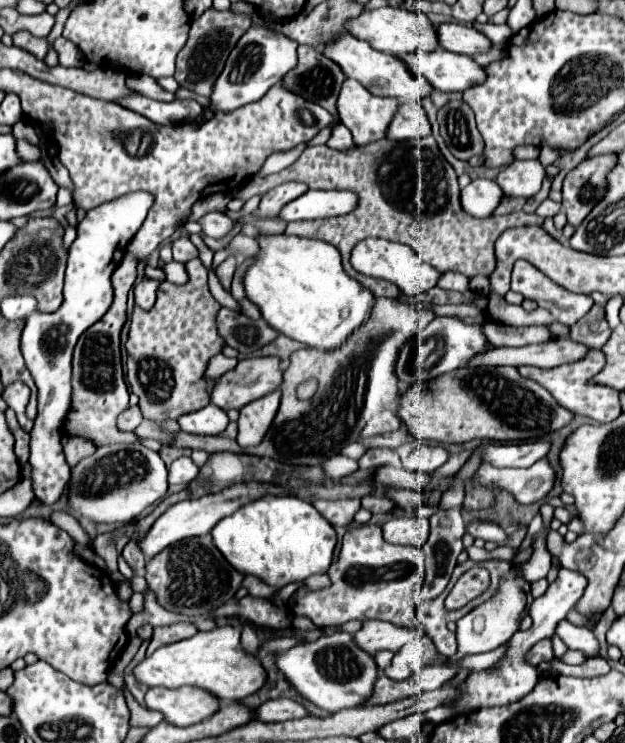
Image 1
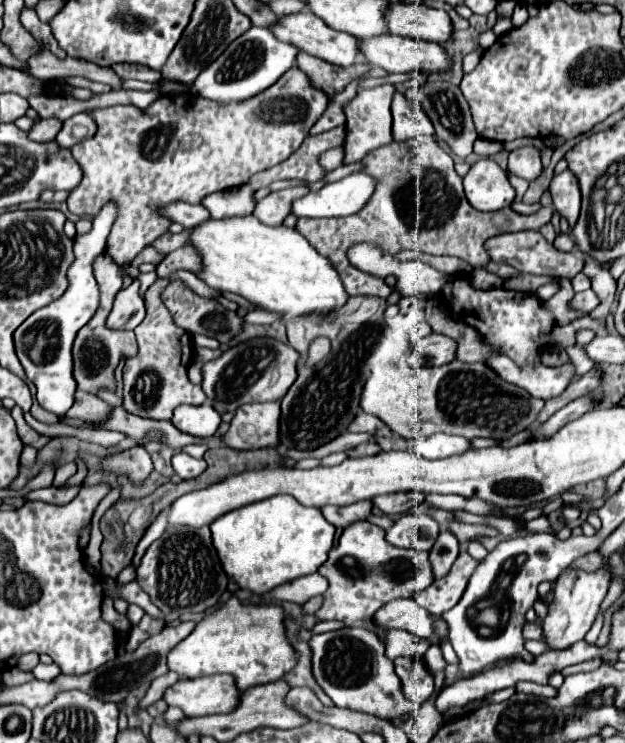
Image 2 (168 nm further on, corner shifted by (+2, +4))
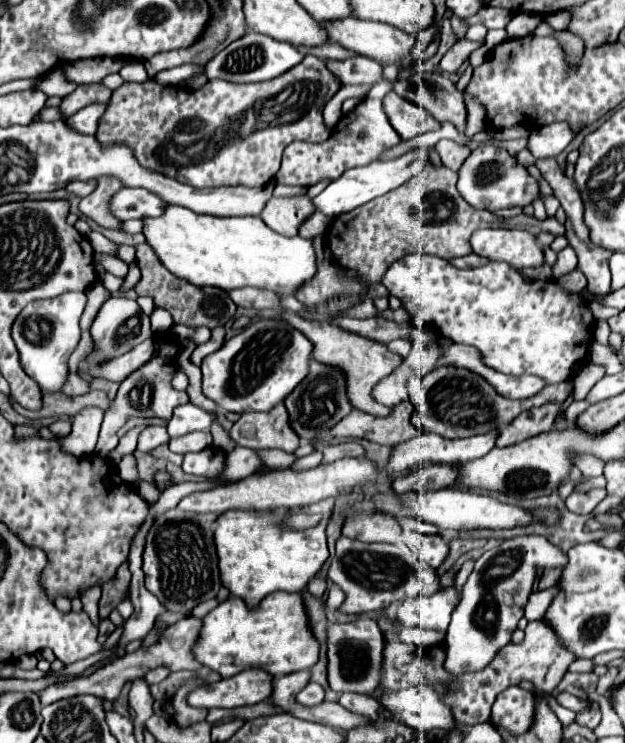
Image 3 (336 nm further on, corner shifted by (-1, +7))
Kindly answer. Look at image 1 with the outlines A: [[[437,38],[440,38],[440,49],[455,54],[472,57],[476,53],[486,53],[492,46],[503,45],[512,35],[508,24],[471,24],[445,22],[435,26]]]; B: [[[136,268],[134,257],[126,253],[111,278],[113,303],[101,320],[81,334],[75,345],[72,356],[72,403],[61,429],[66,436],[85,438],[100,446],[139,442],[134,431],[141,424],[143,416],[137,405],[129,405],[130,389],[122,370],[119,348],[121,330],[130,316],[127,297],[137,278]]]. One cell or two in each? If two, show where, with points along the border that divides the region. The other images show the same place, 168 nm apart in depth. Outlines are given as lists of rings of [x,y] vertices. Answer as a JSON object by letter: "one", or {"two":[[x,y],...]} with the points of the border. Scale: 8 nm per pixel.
{"A":{"two":[[471,25],[479,29],[492,43]]},"B":{"two":[[130,406],[117,417],[117,427],[123,431],[131,431],[133,433]]}}

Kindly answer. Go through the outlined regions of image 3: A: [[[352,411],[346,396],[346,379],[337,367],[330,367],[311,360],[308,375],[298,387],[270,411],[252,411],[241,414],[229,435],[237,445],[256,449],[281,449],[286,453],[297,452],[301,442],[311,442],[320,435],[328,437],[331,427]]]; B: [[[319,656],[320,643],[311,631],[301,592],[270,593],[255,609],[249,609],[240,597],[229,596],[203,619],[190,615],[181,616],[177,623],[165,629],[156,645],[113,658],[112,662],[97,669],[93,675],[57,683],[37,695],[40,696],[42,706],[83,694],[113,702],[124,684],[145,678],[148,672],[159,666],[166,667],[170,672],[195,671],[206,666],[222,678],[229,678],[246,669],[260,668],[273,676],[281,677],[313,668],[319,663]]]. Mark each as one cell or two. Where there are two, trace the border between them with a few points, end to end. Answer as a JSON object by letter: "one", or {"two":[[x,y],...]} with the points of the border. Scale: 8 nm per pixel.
{"A":{"two":[[283,402],[287,411],[288,422],[301,441]]},"B":{"two":[[202,619],[201,631],[192,649],[193,654],[202,666]]}}

